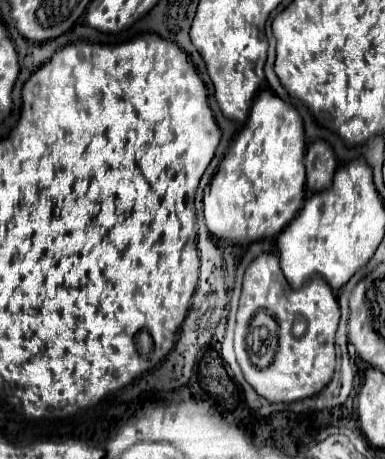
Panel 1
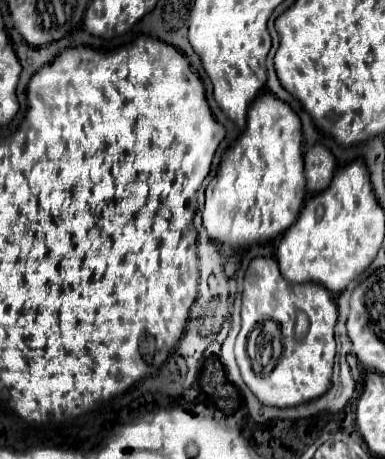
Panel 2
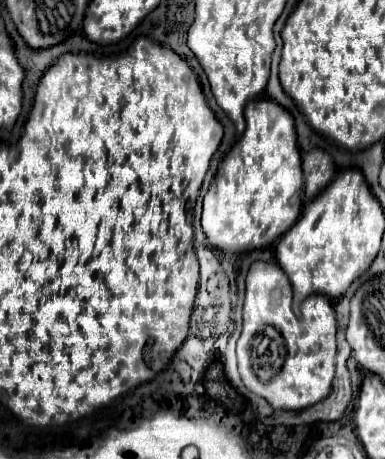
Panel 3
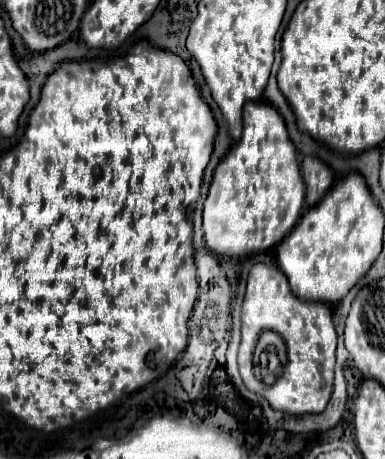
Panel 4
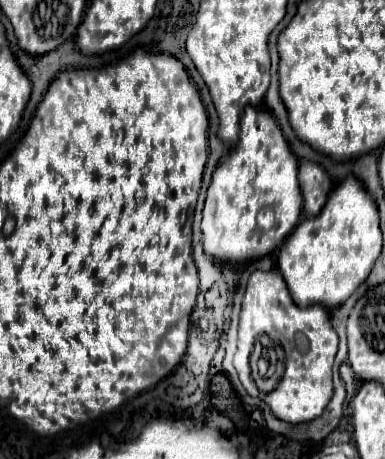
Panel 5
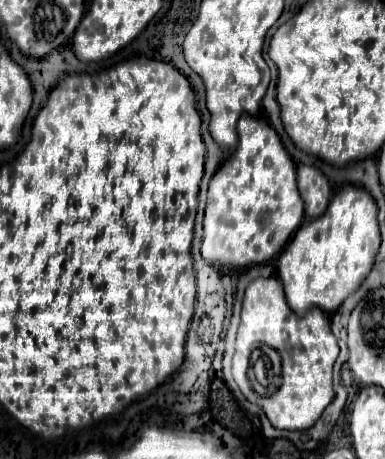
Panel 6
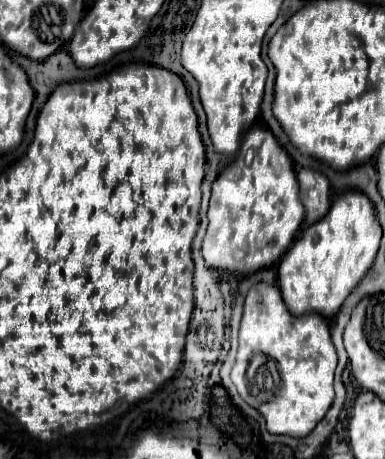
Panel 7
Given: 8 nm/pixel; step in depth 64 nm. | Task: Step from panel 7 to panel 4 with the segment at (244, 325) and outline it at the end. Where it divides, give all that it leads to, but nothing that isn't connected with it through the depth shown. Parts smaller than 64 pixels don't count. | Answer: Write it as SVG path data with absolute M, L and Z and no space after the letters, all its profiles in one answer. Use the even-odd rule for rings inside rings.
M254 264L248 276L248 288L242 304L242 342L238 350L238 368L244 386L268 400L274 410L284 414L320 414L332 394L334 382L334 360L336 360L336 330L332 324L332 312L320 302L300 302L292 296L288 280L278 270L278 266ZM262 330L272 330L282 336L288 348L288 364L284 374L272 384L264 386L252 370L254 344L258 342Z

